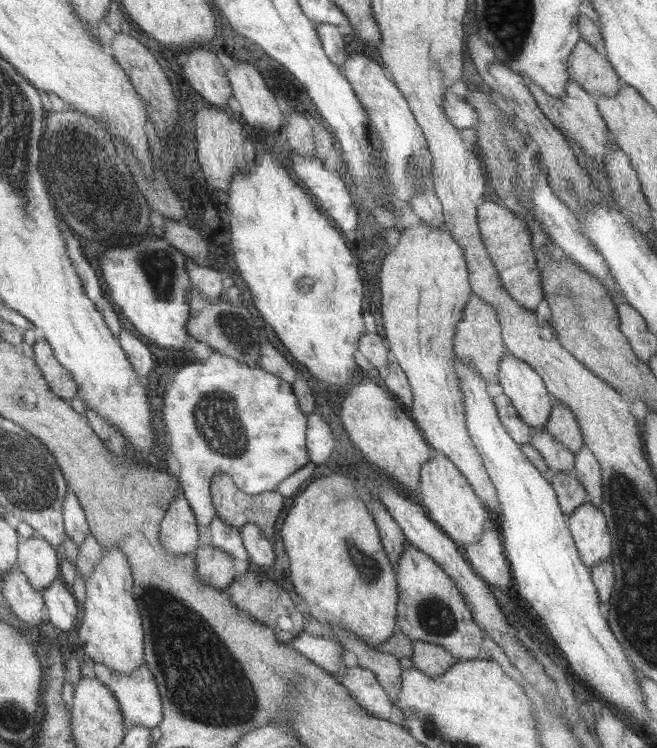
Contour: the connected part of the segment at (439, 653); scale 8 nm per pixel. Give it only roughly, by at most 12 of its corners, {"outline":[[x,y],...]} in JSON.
{"outline":[[413,642],[411,660],[429,676],[445,676],[455,664],[443,646]]}

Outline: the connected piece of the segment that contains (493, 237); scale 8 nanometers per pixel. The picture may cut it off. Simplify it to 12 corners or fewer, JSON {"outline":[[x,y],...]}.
{"outline":[[481,204],[481,234],[521,308],[545,298],[527,222]]}

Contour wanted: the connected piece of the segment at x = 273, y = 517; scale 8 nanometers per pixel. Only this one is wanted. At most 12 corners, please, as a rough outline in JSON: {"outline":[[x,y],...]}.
{"outline":[[231,474],[213,478],[215,516],[273,540],[285,496],[249,496]]}

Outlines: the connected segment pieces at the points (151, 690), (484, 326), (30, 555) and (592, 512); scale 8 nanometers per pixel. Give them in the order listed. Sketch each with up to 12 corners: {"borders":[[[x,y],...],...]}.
{"borders":[[[95,664],[95,678],[113,690],[127,732],[157,728],[165,704],[147,666],[119,674]],[[477,294],[457,328],[455,350],[475,364],[491,394],[503,390],[509,356],[501,316]],[[21,540],[19,570],[35,588],[61,578],[61,550],[49,540]],[[581,504],[569,530],[589,568],[611,552],[609,520]]]}

